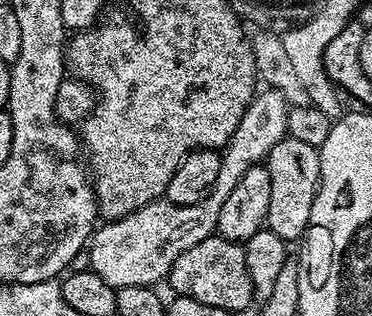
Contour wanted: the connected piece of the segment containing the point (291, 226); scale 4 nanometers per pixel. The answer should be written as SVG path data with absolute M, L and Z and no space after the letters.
M286 135L269 150L265 167L269 170L269 210L265 227L288 242L302 241L309 226L309 214L313 214L313 198L317 198L319 189L319 149Z

